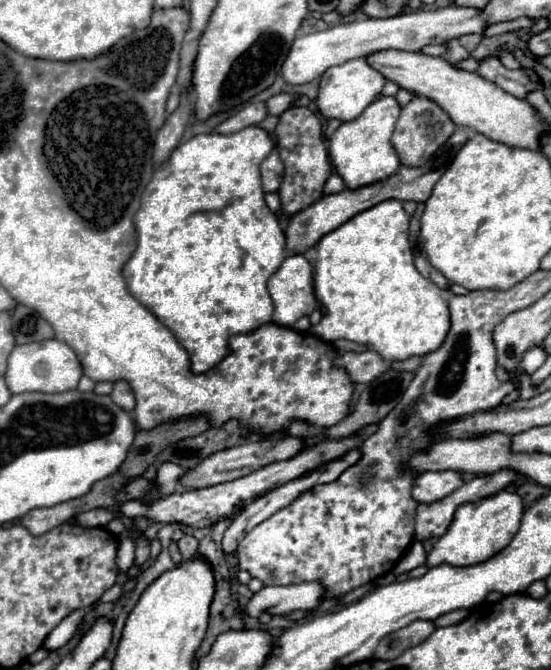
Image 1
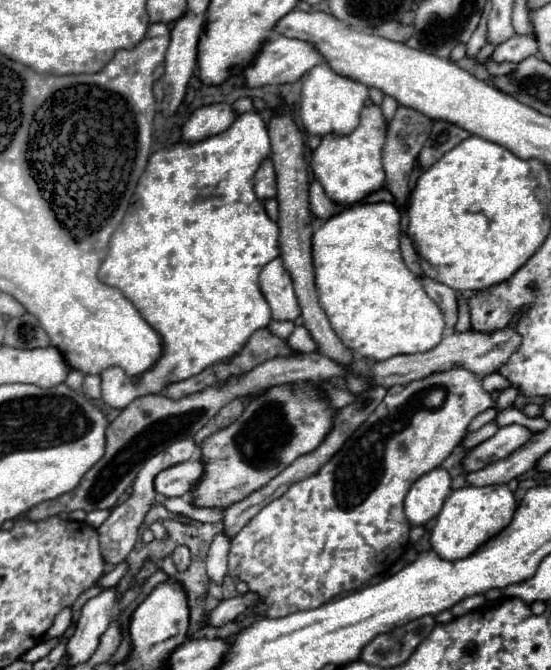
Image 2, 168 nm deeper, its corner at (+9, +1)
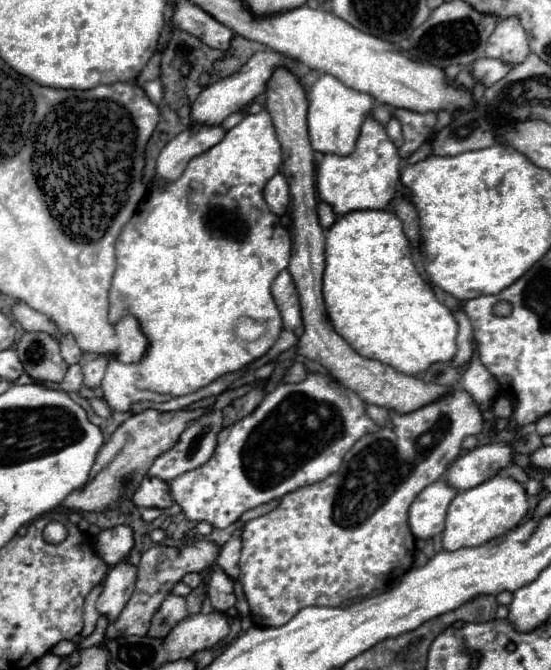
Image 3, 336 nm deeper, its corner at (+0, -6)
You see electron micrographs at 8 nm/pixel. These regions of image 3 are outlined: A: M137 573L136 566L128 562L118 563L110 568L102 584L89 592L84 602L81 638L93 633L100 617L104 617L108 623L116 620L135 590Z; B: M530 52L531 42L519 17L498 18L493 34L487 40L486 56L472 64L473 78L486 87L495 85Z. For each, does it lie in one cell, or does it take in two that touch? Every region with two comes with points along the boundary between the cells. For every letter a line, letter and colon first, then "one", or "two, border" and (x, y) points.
A: two, border (102, 584), (101, 592), (95, 601), (95, 608), (100, 616)
B: two, border (486, 56), (500, 58), (514, 64)

